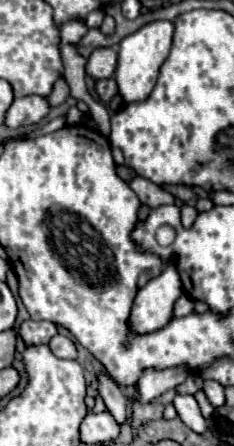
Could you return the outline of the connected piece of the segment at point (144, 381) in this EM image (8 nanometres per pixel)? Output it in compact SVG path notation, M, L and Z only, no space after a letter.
M150 367L138 379L140 401L150 403L154 397L158 397L158 395L166 393L168 389L180 385L190 373L192 371L188 367L170 367L170 369L164 369L164 371L156 371L156 369Z

